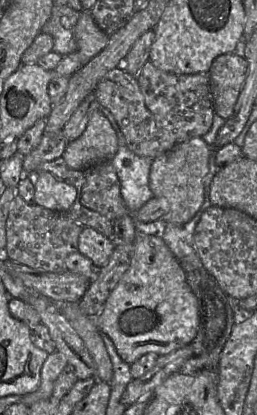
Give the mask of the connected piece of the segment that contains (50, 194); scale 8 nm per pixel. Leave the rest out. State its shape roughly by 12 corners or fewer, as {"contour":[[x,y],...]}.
{"contour":[[43,171],[34,175],[35,204],[68,212],[76,188]]}

